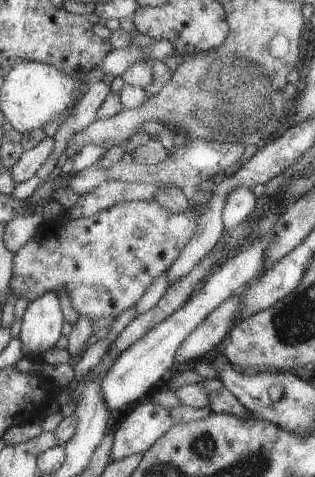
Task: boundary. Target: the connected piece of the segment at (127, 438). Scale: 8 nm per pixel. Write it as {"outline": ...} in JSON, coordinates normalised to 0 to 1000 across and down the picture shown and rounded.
{"outline":[[[467,841],[432,849],[400,874],[378,874],[362,895],[346,966],[470,945],[552,891],[537,862]]]}

